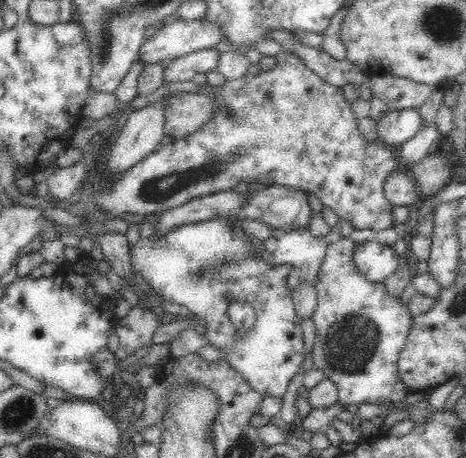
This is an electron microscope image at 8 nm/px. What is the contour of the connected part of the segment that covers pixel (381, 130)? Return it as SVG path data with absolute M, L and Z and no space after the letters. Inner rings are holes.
M401 109L390 110L375 124L377 130L375 142L395 148L421 130L422 120L418 109Z

